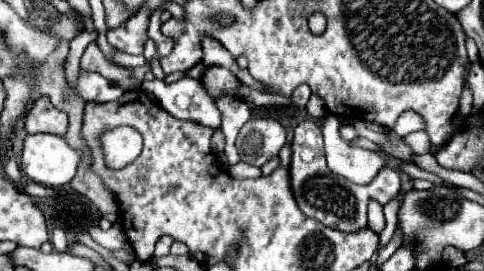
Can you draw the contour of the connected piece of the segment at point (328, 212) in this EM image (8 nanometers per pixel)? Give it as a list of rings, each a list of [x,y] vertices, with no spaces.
[[[305,119],[303,123],[299,123],[295,127],[295,135],[293,135],[293,143],[291,143],[289,181],[291,181],[293,197],[299,205],[299,209],[307,217],[313,217],[327,227],[335,227],[335,229],[347,231],[347,233],[367,227],[367,201],[369,199],[377,199],[381,205],[385,205],[387,201],[396,198],[401,189],[399,171],[391,165],[385,165],[369,185],[349,183],[347,179],[333,175],[325,163],[321,129],[309,119]]]

